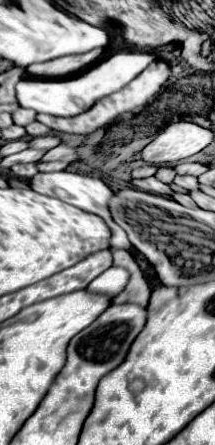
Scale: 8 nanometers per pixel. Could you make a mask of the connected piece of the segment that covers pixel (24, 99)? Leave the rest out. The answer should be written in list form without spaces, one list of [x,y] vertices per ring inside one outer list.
[[[120,50],[111,57],[105,57],[91,65],[89,69],[67,77],[67,79],[21,79],[17,83],[17,101],[21,107],[35,109],[37,113],[47,113],[55,117],[75,117],[87,111],[99,97],[107,97],[119,89],[123,89],[131,79],[135,79],[149,63],[157,59],[157,55],[147,51]]]

